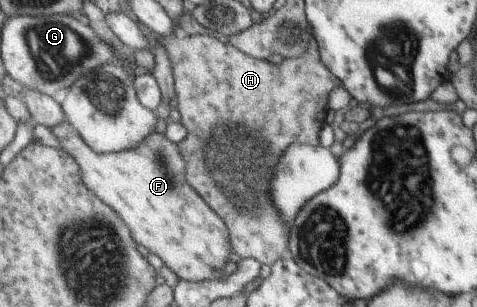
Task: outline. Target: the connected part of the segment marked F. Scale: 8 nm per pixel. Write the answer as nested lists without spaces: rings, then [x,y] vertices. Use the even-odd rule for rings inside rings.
[[[69,123],[51,128],[51,133],[61,143],[63,149],[80,163],[84,182],[99,197],[105,197],[105,201],[109,201],[109,205],[113,205],[113,209],[117,210],[118,216],[121,215],[132,230],[136,242],[142,245],[146,252],[157,255],[161,263],[174,272],[179,280],[208,282],[225,277],[223,267],[231,253],[227,229],[200,194],[185,183],[184,159],[180,156],[176,143],[170,142],[164,134],[158,134],[153,130],[148,134],[147,141],[137,144],[133,149],[100,154],[91,149]]]

